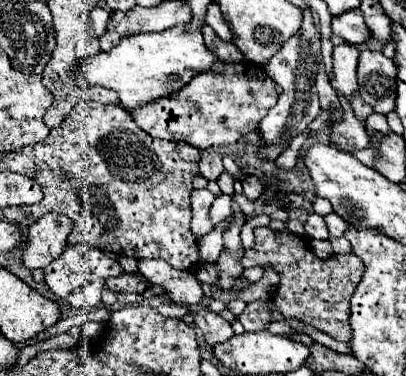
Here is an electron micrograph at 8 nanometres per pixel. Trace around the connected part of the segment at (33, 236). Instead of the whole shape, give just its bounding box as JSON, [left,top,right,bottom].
[23,212,73,270]

